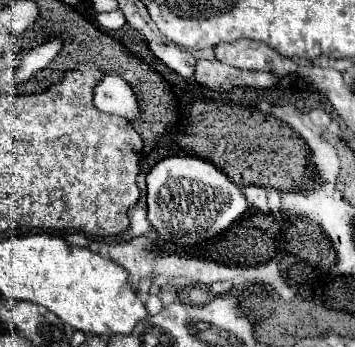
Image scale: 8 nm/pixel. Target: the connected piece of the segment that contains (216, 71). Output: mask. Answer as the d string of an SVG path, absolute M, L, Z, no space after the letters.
M198 60L194 78L200 84L206 84L214 90L230 90L234 86L252 86L252 88L272 88L278 79L272 72L248 72L226 66L218 60Z

